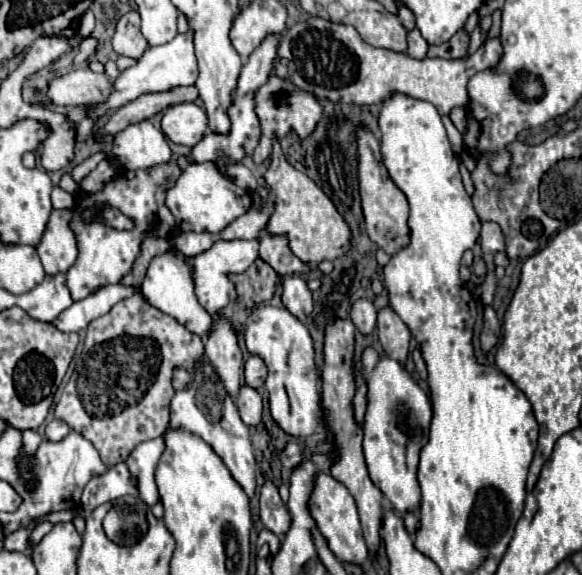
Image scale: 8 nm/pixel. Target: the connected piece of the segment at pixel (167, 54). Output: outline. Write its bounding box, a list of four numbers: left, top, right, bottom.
[86,30,198,120]

